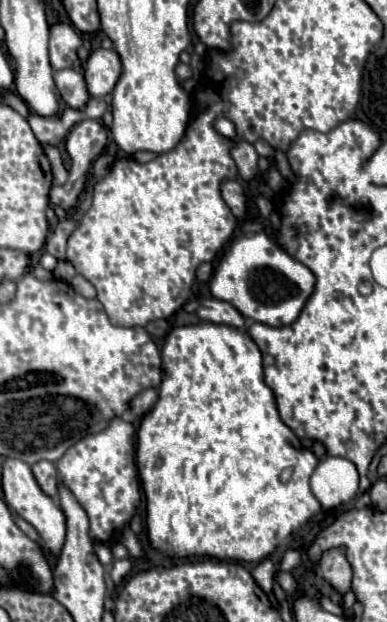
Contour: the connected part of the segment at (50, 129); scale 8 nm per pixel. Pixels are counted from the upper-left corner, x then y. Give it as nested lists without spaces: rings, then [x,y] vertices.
[[[66,109],[62,113],[62,117],[52,117],[52,119],[46,119],[46,117],[40,117],[36,113],[32,113],[28,117],[28,123],[36,135],[36,139],[42,143],[42,145],[56,145],[60,143],[68,133],[70,129],[82,119],[82,113],[76,111],[76,109]]]

